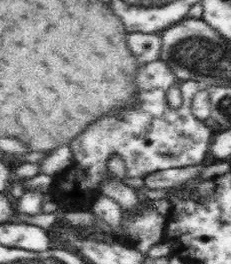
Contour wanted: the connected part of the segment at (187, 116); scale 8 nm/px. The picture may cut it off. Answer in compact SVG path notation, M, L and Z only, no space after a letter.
M163 60L139 66L135 76L137 108L123 108L115 116L103 116L75 138L75 144L71 146L71 165L55 176L53 192L59 206L67 210L90 211L91 201L101 193L102 180L114 177L106 166L111 154L117 153L125 161L127 178L143 178L161 170L200 166L206 160L214 132L192 113L192 101L201 89L191 79L181 82L183 103L173 109L167 105L166 95L175 82L173 71Z

